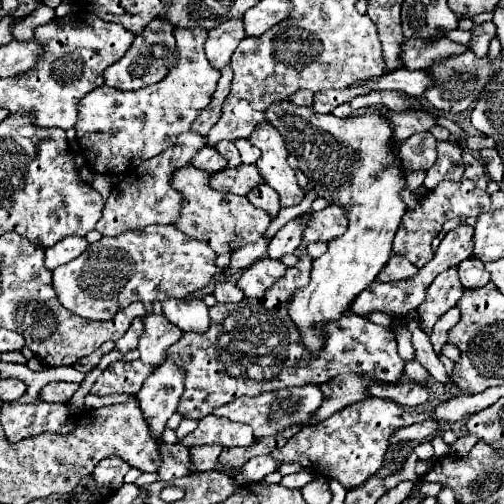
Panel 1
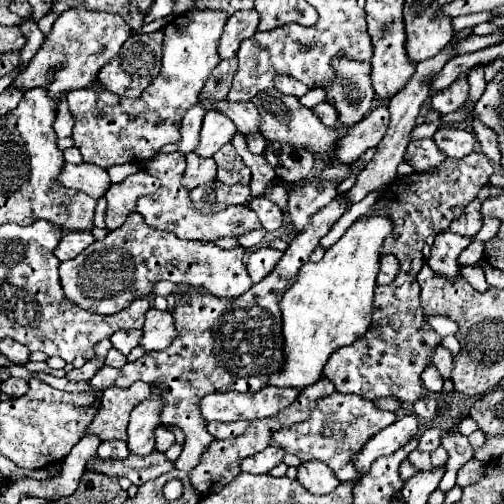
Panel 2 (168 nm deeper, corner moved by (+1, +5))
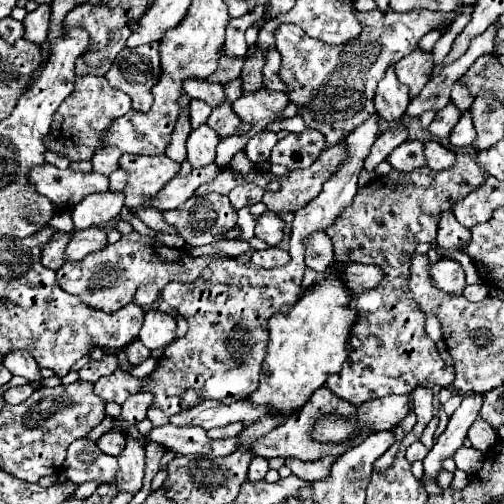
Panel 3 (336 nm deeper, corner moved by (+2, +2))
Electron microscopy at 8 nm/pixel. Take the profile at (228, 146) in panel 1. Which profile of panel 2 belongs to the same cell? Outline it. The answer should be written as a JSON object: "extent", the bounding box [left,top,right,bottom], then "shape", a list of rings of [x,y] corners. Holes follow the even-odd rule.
{"extent":[214,144,252,184],"shape":[[[232,144],[222,146],[216,154],[214,160],[218,164],[218,180],[224,184],[250,184],[252,172],[250,168],[242,162],[242,158],[236,154]]]}

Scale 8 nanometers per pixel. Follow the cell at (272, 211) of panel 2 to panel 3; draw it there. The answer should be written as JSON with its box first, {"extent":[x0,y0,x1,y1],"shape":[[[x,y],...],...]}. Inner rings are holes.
{"extent":[255,211,285,247],"shape":[[[265,211],[263,215],[257,217],[257,227],[255,227],[255,237],[267,241],[271,247],[279,245],[283,239],[283,227],[285,221],[271,211]]]}

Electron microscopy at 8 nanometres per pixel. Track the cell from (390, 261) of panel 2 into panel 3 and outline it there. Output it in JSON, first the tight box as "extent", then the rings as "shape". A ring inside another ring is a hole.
{"extent":[345,263,385,295],"shape":[[[349,263],[349,267],[345,267],[345,279],[349,279],[349,287],[353,287],[355,295],[375,289],[383,281],[383,277],[385,277],[383,267],[377,265]]]}

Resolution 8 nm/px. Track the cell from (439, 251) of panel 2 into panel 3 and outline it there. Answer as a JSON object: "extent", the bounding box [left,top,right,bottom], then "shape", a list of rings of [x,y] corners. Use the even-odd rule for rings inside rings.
{"extent":[435,211,471,251],"shape":[[[447,211],[439,223],[439,233],[435,239],[437,247],[451,249],[451,251],[465,251],[465,247],[469,245],[469,239],[471,239],[471,231],[461,223],[457,223],[453,211]]]}

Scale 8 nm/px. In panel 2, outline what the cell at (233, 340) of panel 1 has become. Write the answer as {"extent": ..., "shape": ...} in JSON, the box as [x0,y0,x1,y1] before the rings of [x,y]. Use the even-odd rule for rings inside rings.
{"extent":[90,194,350,472],"shape":[[[338,194],[330,204],[320,208],[312,220],[310,226],[304,228],[294,236],[294,240],[288,244],[288,250],[284,252],[278,266],[254,284],[246,294],[234,298],[234,300],[222,300],[218,296],[212,296],[208,292],[188,288],[184,294],[188,294],[186,300],[178,300],[176,310],[172,312],[176,320],[178,336],[172,340],[172,344],[160,352],[148,352],[138,362],[128,362],[122,368],[110,368],[104,366],[92,380],[90,386],[96,392],[102,392],[110,386],[118,388],[130,388],[134,382],[142,380],[150,384],[156,392],[162,392],[162,424],[164,426],[178,426],[186,434],[186,444],[176,460],[176,468],[190,472],[206,446],[214,440],[206,432],[206,424],[200,416],[198,402],[212,392],[248,392],[254,394],[262,390],[268,382],[268,376],[278,372],[284,362],[282,352],[282,316],[280,316],[280,298],[290,284],[294,284],[294,276],[298,276],[298,270],[302,264],[308,262],[312,250],[318,246],[320,238],[332,228],[332,224],[350,208],[350,202],[344,198],[344,194]]]}

